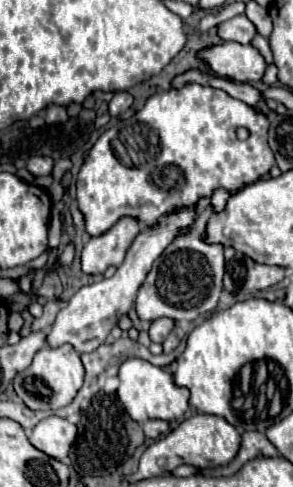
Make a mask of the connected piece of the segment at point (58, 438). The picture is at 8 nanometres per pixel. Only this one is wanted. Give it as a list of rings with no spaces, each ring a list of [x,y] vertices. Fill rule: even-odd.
[[[48,416],[30,430],[28,440],[48,456],[64,460],[72,448],[76,434],[78,434],[76,424],[70,424],[60,416]]]

